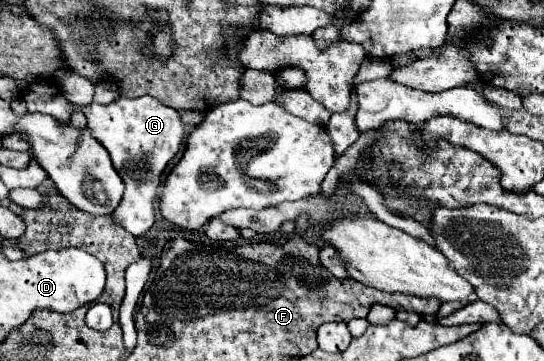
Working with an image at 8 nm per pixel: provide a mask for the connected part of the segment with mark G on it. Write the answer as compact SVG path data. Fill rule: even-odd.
M153 96L133 100L119 98L107 106L97 106L91 102L81 110L87 116L93 136L107 148L113 166L117 168L117 174L125 182L123 200L115 208L113 216L117 220L121 218L121 224L125 230L129 230L129 234L141 238L155 224L157 188L161 184L161 174L173 160L173 156L179 152L187 128L181 116L173 112L173 108L161 104Z

